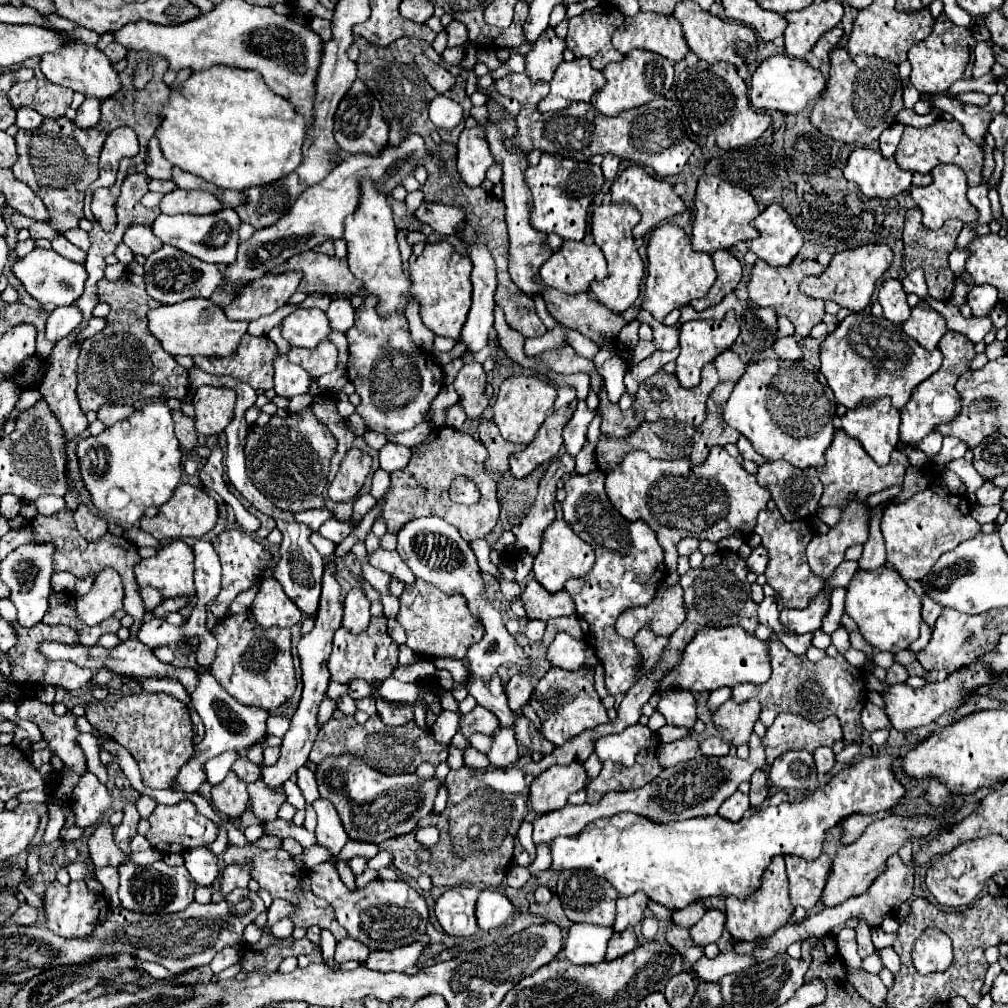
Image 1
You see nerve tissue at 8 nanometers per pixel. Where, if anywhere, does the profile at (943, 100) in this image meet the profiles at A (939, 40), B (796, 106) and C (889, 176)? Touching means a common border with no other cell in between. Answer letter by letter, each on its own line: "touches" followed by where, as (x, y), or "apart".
A: touches (938, 93)
B: apart
C: apart

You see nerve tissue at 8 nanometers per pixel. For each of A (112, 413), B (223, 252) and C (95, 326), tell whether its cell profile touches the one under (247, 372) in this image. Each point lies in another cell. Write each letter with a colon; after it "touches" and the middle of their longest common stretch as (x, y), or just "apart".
A: apart
B: apart
C: apart

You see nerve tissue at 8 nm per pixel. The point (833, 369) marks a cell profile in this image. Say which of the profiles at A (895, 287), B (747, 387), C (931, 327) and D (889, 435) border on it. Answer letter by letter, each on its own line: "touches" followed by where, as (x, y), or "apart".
A: touches (891, 321)
B: touches (828, 385)
C: touches (916, 340)
D: touches (876, 400)

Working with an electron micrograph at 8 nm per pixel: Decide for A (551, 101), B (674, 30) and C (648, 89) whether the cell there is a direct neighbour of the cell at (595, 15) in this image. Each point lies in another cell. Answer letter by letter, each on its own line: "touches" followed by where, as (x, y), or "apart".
A: touches (590, 62)
B: touches (611, 38)
C: touches (614, 62)

